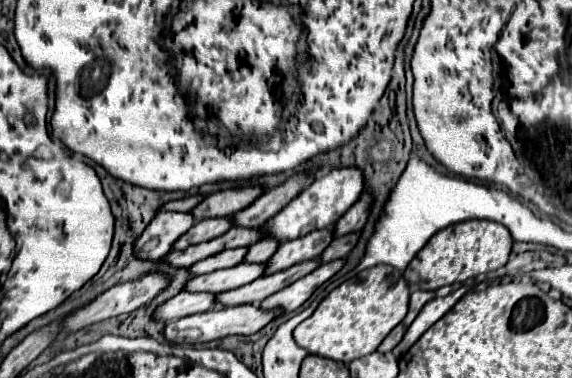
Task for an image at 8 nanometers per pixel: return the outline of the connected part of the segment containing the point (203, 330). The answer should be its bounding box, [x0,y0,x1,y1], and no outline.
[164,304,282,344]

